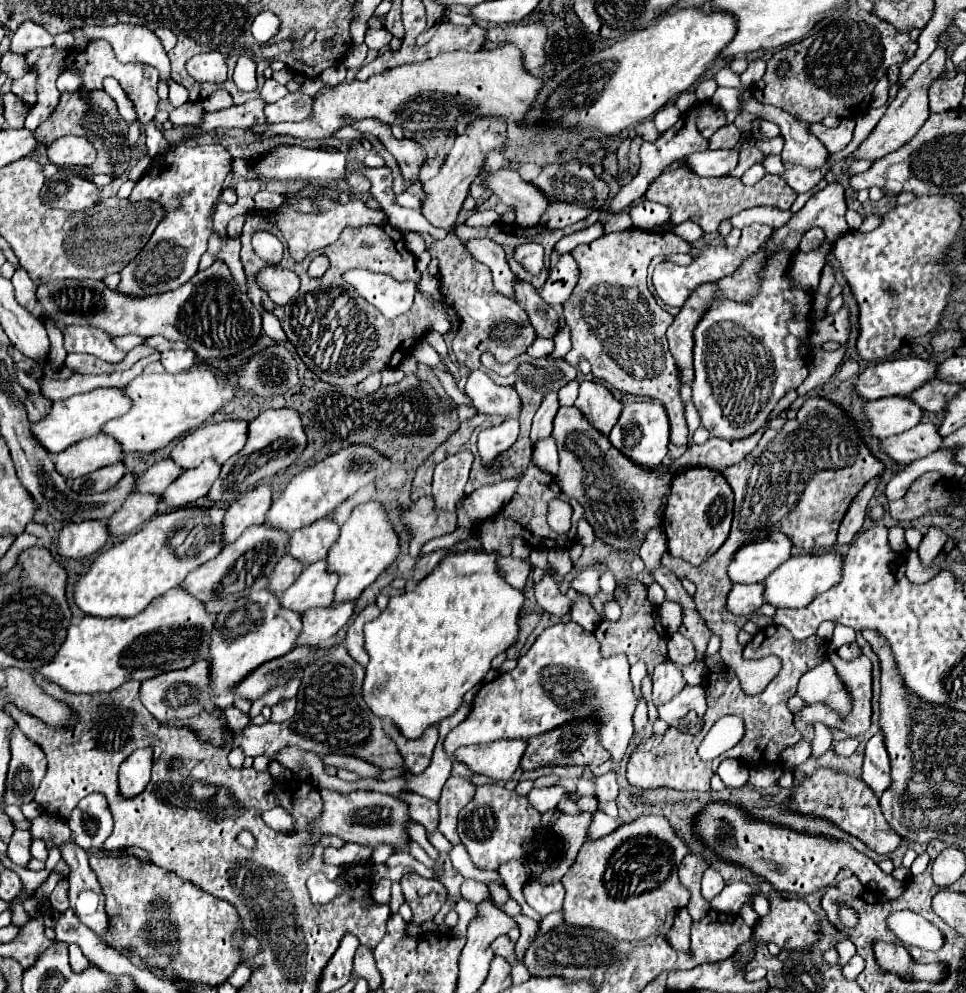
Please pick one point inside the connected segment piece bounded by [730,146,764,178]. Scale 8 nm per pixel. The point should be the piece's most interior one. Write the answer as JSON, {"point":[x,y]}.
{"point":[748,156]}

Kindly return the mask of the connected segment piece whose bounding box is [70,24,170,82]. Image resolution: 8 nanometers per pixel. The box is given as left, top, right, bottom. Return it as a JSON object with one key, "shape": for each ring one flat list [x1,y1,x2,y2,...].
{"shape":[[114,24,114,26,84,26,70,30,74,38,106,40,120,62,144,62,160,72,160,80,170,80,170,60,156,38,146,26]]}

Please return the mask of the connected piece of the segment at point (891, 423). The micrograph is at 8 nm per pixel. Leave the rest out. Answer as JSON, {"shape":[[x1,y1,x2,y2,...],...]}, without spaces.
{"shape":[[892,396,880,398,876,402,866,402,864,406,866,426,870,436,882,440,904,430,910,430,922,420,922,410,908,398]]}

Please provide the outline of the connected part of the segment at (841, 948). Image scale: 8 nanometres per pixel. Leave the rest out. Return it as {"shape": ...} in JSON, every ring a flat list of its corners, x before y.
{"shape":[[842,940,838,942,838,954,840,954,840,964,846,964,850,960,850,956,856,954,856,946,850,940]]}

